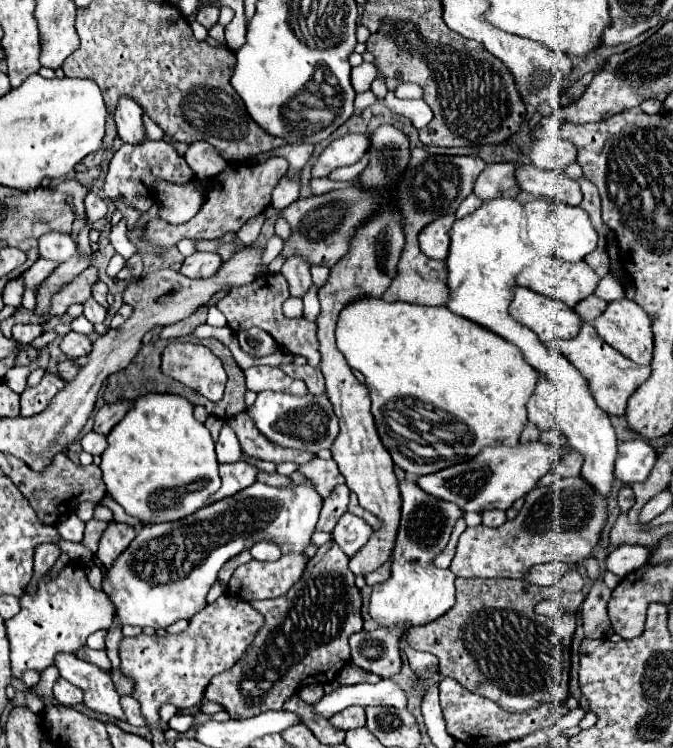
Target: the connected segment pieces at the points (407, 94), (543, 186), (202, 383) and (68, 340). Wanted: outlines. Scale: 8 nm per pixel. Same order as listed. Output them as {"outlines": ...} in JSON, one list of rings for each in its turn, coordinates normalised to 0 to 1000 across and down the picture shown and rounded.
{"outlines":[[[[599,111],[587,119],[587,127],[596,130],[596,132],[626,132],[629,130],[629,122],[623,114],[614,114],[614,111]]],[[[768,221],[768,239],[777,255],[813,263],[837,274],[860,274],[866,261],[860,247],[831,229],[807,229],[792,221]]],[[[251,459],[242,469],[239,499],[284,517],[311,536],[325,536],[334,520],[334,493],[328,480],[308,464],[290,459]]],[[[111,443],[100,445],[91,456],[91,469],[103,477],[103,480],[117,480],[135,472],[135,453],[129,453],[126,448],[117,448]]]]}

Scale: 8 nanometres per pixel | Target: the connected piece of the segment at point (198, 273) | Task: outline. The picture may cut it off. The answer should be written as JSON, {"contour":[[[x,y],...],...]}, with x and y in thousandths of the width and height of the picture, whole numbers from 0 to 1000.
{"contour":[[[287,338],[284,344],[275,346],[269,365],[284,370],[284,373],[299,373],[299,370],[314,370],[328,354],[328,344],[322,338]]]}

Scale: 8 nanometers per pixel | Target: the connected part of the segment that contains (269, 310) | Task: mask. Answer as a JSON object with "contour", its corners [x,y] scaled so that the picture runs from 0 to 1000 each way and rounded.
{"contour":[[[388,368],[388,372],[370,381],[340,389],[325,405],[322,413],[337,424],[340,437],[355,445],[373,437],[385,437],[397,443],[412,461],[435,475],[450,475],[462,491],[474,491],[474,456],[471,456],[471,434],[465,429],[447,426],[426,426],[418,416],[418,408],[429,400],[429,386],[423,370],[415,368]]]}

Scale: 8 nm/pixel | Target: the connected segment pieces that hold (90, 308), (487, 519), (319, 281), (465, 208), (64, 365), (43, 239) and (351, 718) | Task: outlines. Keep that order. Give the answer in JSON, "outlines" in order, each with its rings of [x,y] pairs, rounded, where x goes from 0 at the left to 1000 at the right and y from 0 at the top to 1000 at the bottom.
{"outlines":[[[[135,397],[135,400],[129,400],[129,402],[123,405],[123,421],[126,421],[135,432],[141,432],[141,434],[144,434],[144,432],[153,432],[153,429],[156,429],[159,413]]],[[[718,683],[715,691],[724,705],[744,705],[750,699],[750,683]]],[[[465,354],[465,357],[462,357],[462,373],[465,373],[465,378],[468,378],[471,384],[483,381],[486,370],[489,370],[489,360],[486,360],[486,357],[477,357],[477,354]]],[[[700,258],[700,261],[697,261],[697,263],[682,274],[682,279],[679,279],[676,290],[679,290],[679,293],[685,293],[685,290],[691,290],[691,287],[703,285],[706,279],[712,279],[712,277],[715,277],[715,271],[718,271],[718,269],[715,269],[709,261],[703,261],[703,258]]],[[[94,480],[85,485],[85,496],[88,496],[88,504],[94,504],[97,509],[105,509],[111,507],[111,501],[117,499],[117,491],[111,483],[103,483],[103,480]]],[[[73,309],[58,317],[58,338],[64,346],[94,352],[114,338],[114,325],[105,320],[103,311]]],[[[516,945],[510,951],[504,951],[504,956],[495,956],[492,969],[519,977],[519,975],[530,975],[542,969],[542,948],[539,945]]]]}

